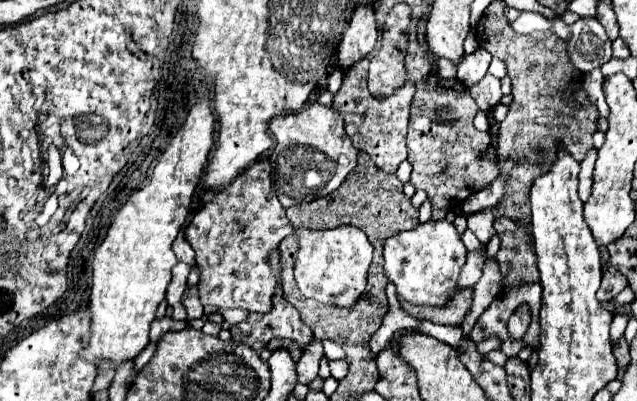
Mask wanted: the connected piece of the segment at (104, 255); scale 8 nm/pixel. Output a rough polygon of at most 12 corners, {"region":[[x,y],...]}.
{"region":[[200,98],[90,262],[82,358],[136,358],[214,146]]}

